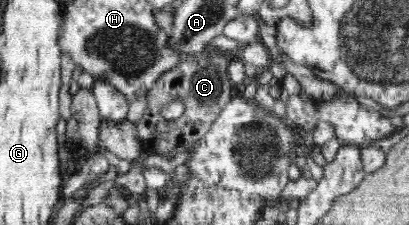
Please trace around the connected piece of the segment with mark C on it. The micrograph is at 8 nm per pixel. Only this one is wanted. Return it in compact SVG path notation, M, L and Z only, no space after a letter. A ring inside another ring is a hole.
M212 46L186 62L179 62L171 71L163 72L146 93L147 107L137 123L142 145L150 149L150 154L163 157L181 157L181 163L189 159L191 150L211 129L211 123L219 117L231 98L233 82L229 78L227 67L230 55ZM180 99L184 103L184 112L174 120L165 120L161 116L163 105Z

